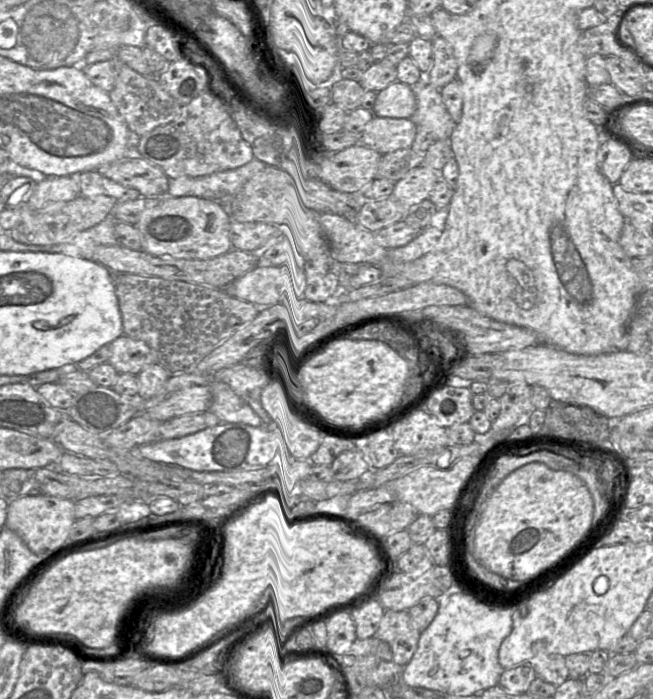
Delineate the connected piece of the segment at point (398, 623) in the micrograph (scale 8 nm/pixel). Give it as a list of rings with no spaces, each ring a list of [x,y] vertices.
[[[385,610],[374,637],[386,642],[394,661],[405,666],[417,649],[420,633],[407,611]]]

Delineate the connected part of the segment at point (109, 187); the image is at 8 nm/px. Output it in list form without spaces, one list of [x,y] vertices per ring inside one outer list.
[[[97,169],[78,174],[78,184],[82,197],[106,195],[115,198],[117,203],[141,197],[138,190],[104,177]]]

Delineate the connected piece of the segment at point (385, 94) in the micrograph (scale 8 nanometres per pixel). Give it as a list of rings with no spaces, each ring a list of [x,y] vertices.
[[[396,81],[377,92],[372,111],[375,117],[412,119],[416,105],[413,87]]]

